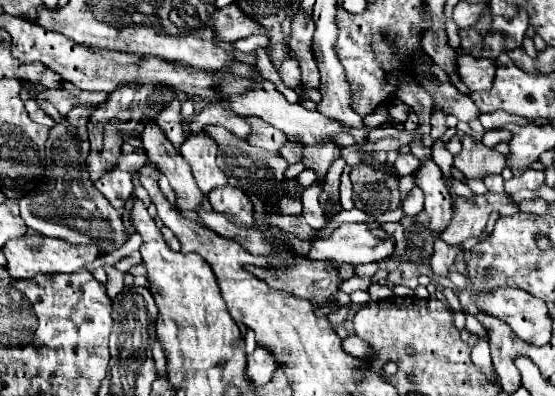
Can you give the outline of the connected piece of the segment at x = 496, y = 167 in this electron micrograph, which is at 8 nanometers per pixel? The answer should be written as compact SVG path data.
M462 136L462 152L454 156L454 168L468 180L484 180L490 174L500 174L504 164L502 154L496 154L472 136Z

